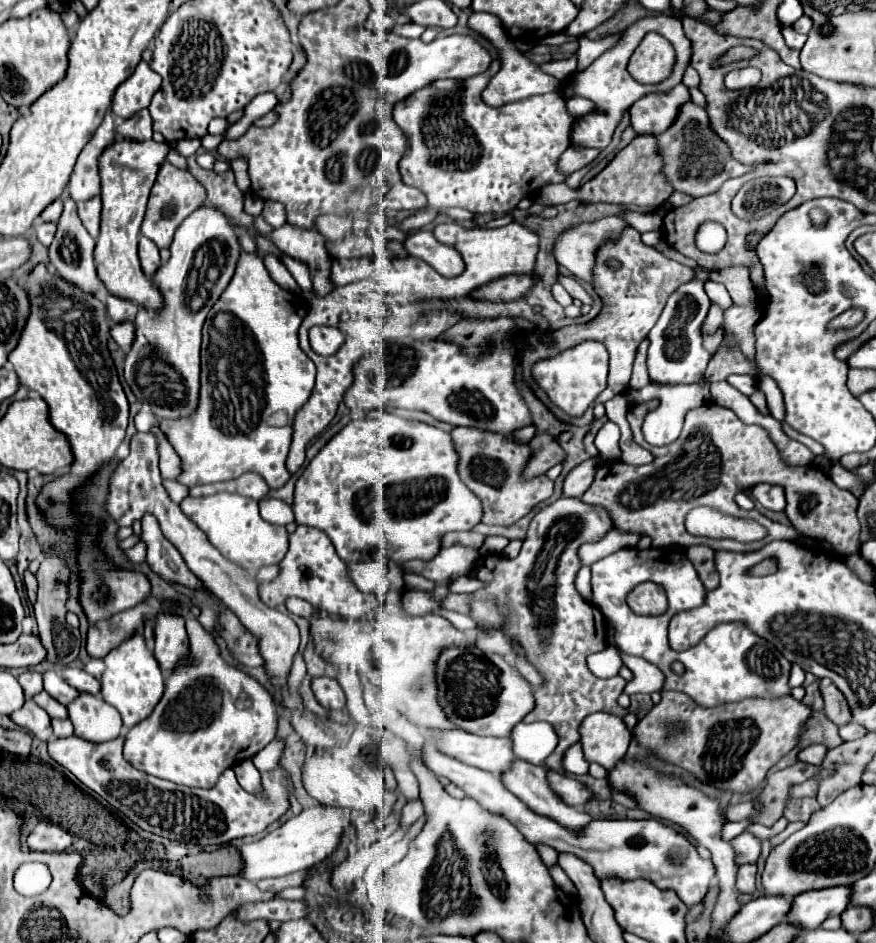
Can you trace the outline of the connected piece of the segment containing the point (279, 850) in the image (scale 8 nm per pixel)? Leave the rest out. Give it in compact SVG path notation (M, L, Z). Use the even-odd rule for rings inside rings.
M326 806L306 808L298 816L290 818L286 824L282 824L280 828L272 830L262 840L244 844L240 848L240 856L242 856L240 876L256 882L262 878L276 878L276 876L286 876L290 872L306 870L314 864L318 864L320 860L324 860L338 846L346 824L348 824L348 810L326 808Z

